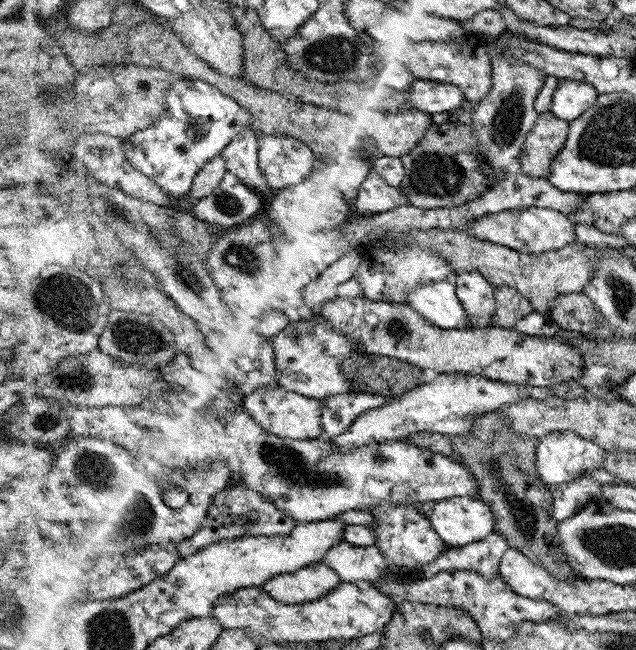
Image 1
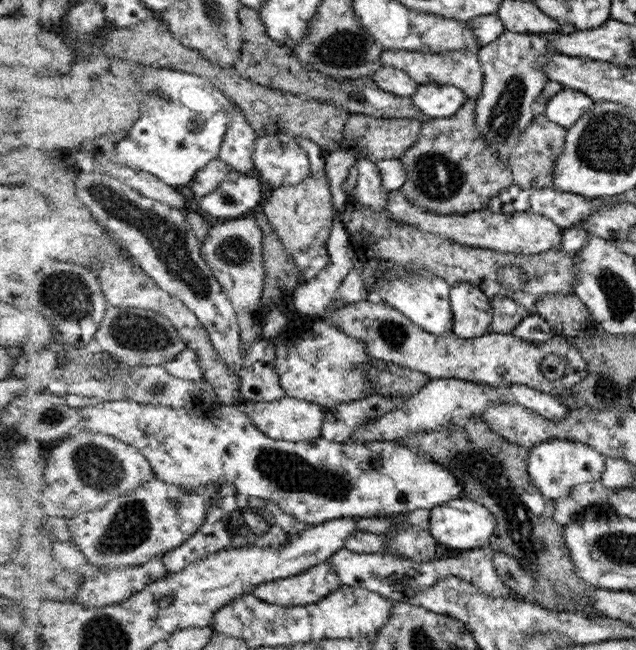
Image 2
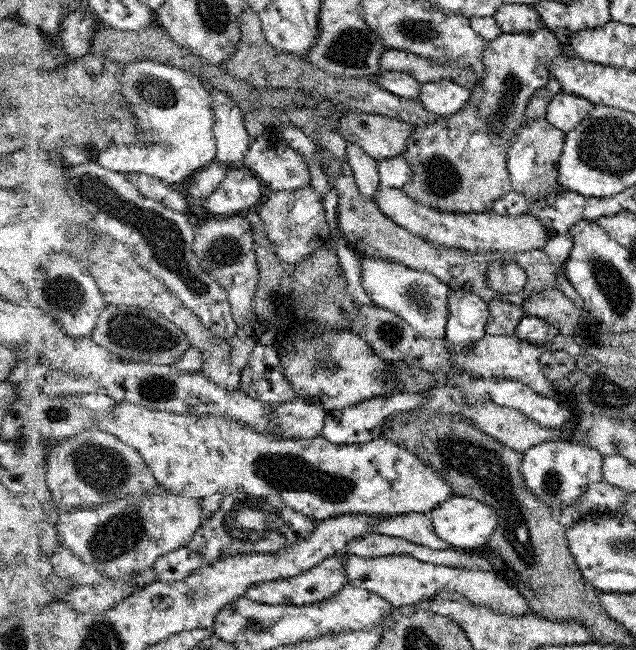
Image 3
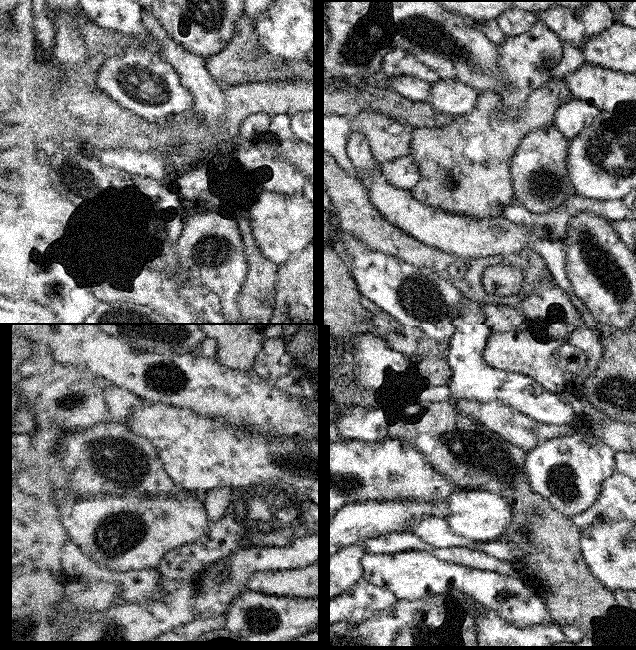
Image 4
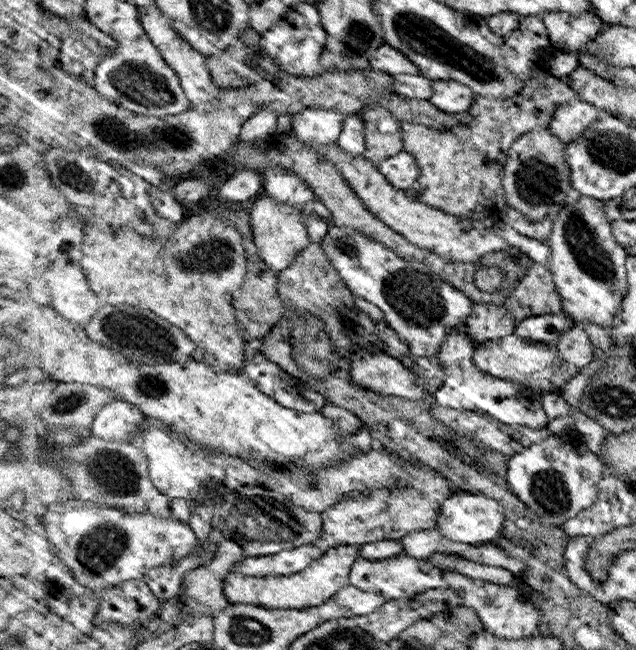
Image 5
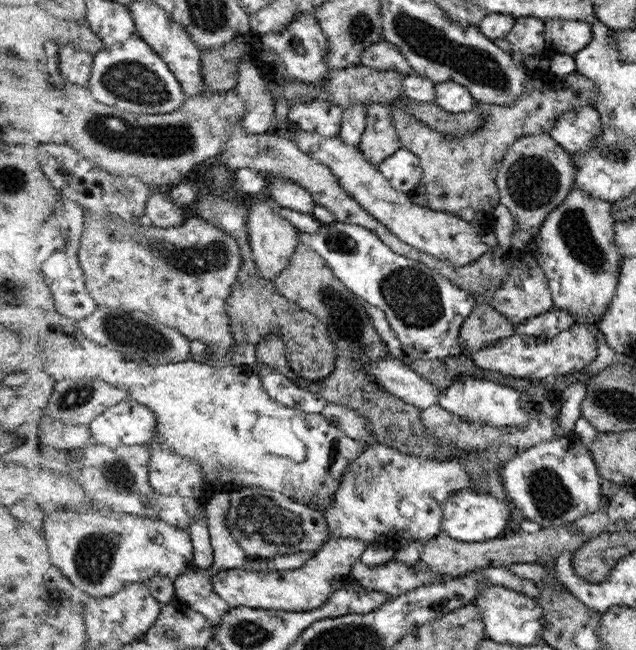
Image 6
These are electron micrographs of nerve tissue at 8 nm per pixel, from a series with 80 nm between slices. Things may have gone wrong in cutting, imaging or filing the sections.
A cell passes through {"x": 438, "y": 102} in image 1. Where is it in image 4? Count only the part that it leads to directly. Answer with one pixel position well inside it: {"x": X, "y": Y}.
{"x": 449, "y": 97}

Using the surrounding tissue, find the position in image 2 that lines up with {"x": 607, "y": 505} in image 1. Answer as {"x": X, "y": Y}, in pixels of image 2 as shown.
{"x": 605, "y": 509}

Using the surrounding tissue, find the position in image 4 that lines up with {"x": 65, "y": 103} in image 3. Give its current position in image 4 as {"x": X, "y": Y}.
{"x": 59, "y": 100}

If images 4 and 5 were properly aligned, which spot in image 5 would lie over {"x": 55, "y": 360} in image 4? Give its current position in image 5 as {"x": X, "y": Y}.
{"x": 43, "y": 369}

